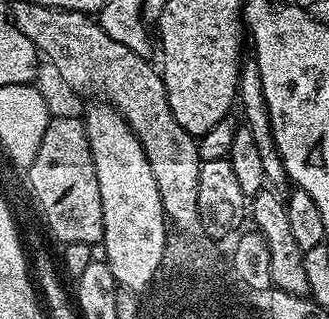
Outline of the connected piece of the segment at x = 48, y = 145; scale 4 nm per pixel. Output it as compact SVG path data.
M62 115L51 118L48 129L44 129L44 137L40 140L40 149L36 149L36 161L32 161L30 171L30 180L28 182L30 188L29 194L37 203L37 210L43 211L46 214L46 223L50 226L50 231L55 235L53 238L59 244L65 245L67 243L88 243L91 245L98 245L102 242L102 206L100 205L100 185L96 181L96 165L92 161L92 149L88 145L88 133L86 132L85 122L81 118L73 119L70 115Z

